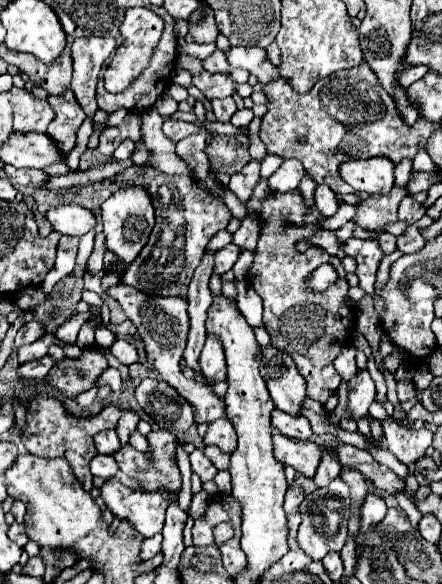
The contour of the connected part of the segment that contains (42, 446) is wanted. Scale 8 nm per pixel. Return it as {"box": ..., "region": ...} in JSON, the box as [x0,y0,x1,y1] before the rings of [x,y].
{"box":[21,394,121,490],"region":[[[43,394],[43,396],[39,396],[37,400],[33,400],[29,404],[27,428],[25,428],[23,436],[21,436],[21,440],[25,442],[25,448],[35,456],[50,459],[54,456],[65,456],[65,460],[69,462],[73,472],[79,476],[79,482],[83,484],[83,488],[91,490],[93,476],[89,472],[89,462],[91,462],[93,456],[97,456],[93,436],[103,432],[105,428],[115,428],[119,418],[121,418],[121,410],[109,404],[107,408],[103,408],[101,414],[97,414],[97,416],[93,416],[89,420],[77,420],[77,418],[71,418],[65,412],[65,408],[63,408],[63,404],[59,400]]]}

